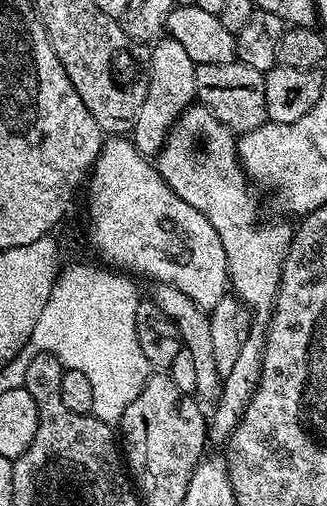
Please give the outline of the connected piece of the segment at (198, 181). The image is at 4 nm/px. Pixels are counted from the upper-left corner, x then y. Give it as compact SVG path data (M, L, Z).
M192 104L180 114L179 119L171 126L167 133L167 139L157 155L157 169L159 175L185 200L185 204L191 204L217 228L217 236L221 236L221 244L225 248L227 257L227 277L229 286L241 301L251 311L254 321L251 323L251 331L241 347L241 353L237 355L233 369L225 375L223 380L223 391L219 394L218 402L214 403L212 412L209 414L209 434L212 439L220 438L226 440L237 428L239 418L245 412L249 400L255 391L255 385L259 382L261 368L263 367L263 340L267 336L267 323L271 321L271 310L275 307L275 297L279 291L281 280L281 268L285 264L285 256L291 247L292 227L286 226L283 222L267 222L262 226L255 222L259 218L259 202L255 199L256 191L246 174L243 173L243 166L239 163L239 151L237 149L236 135L209 108L198 104Z

